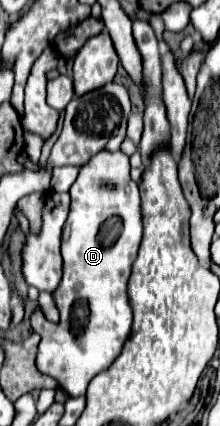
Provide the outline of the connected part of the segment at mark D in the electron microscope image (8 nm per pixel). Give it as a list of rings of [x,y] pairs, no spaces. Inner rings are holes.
[[[106,149],[94,155],[86,165],[80,167],[80,175],[70,189],[70,197],[72,197],[72,207],[62,231],[62,283],[54,293],[60,311],[60,323],[54,325],[46,321],[40,309],[34,311],[30,323],[32,329],[42,337],[36,355],[38,371],[48,377],[54,377],[70,397],[80,397],[86,393],[90,379],[100,371],[108,369],[116,361],[130,335],[130,325],[132,325],[132,309],[128,303],[126,285],[130,279],[132,261],[136,259],[138,245],[142,239],[142,215],[140,215],[138,185],[130,179],[128,155],[124,155],[122,151],[110,153]],[[82,305],[88,307],[86,323],[84,317],[78,315],[82,311]]]

